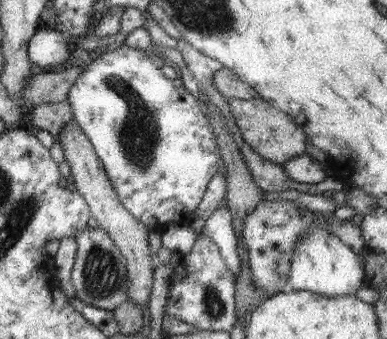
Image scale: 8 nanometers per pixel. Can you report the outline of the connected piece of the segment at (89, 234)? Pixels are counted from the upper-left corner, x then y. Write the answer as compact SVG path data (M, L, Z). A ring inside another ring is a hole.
M86 226L74 236L77 242L77 253L71 271L71 284L75 289L75 297L84 304L112 311L127 301L127 287L129 287L128 268L123 253L117 248L113 239L101 228Z

